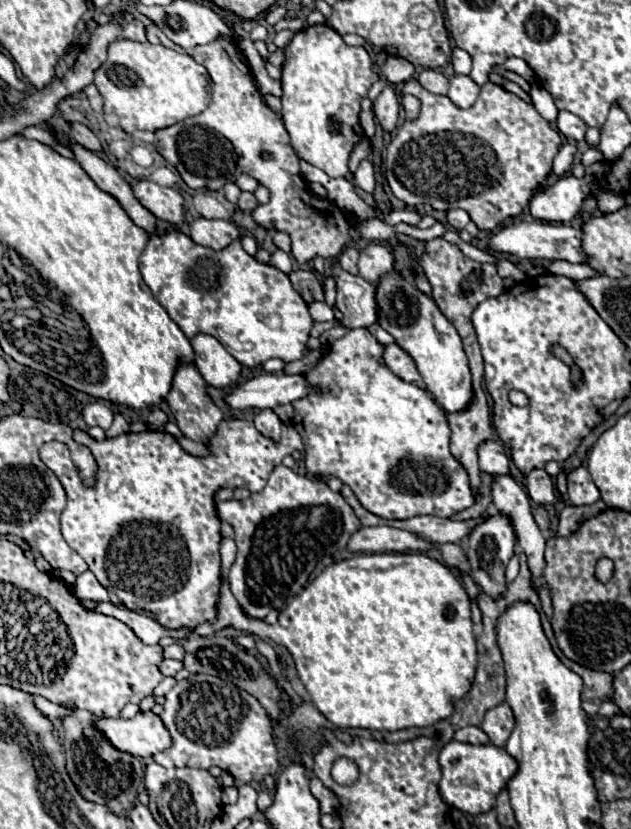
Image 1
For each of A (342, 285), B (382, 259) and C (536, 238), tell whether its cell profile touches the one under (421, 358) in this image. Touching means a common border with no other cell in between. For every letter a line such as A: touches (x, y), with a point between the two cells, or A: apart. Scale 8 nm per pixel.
A: touches (376, 304)
B: touches (383, 275)
C: apart

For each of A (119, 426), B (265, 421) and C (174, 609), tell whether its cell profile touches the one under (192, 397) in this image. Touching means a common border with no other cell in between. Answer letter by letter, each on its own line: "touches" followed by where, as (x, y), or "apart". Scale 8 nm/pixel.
A: apart
B: apart
C: touches (216, 429)

